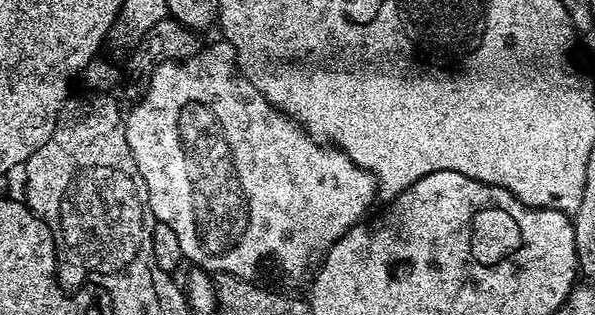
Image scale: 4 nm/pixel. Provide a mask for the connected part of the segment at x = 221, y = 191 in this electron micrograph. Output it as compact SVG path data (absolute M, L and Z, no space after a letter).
M219 41L220 43L212 43L209 45L201 46L200 50L196 54L190 56L190 58L183 62L164 62L158 65L146 79L148 88L144 91L144 96L137 101L132 107L132 112L128 115L128 120L124 123L124 143L128 146L128 151L132 154L131 166L134 168L135 174L142 177L144 182L144 192L148 194L148 210L151 218L156 223L165 223L170 225L170 229L174 229L174 234L178 236L178 245L182 245L182 253L185 260L189 264L195 265L197 268L203 268L209 273L223 273L225 275L239 275L241 277L252 277L252 274L256 271L256 266L267 257L268 251L274 248L280 247L280 267L288 275L300 275L308 267L308 262L312 259L312 254L315 251L319 253L327 252L329 247L335 245L342 238L345 233L355 227L357 223L361 222L369 214L368 210L372 207L372 202L377 202L378 199L378 184L376 178L373 177L366 169L362 169L354 161L350 161L350 157L345 151L341 151L339 147L333 146L320 146L317 151L314 151L314 163L312 163L312 171L310 171L310 181L312 185L308 187L306 181L300 181L294 191L290 191L290 217L292 219L284 219L284 235L274 235L274 237L266 237L264 241L244 241L242 245L238 245L234 251L230 251L226 255L226 251L220 251L220 257L216 259L216 249L214 249L214 243L212 243L212 231L216 229L216 223L212 219L228 219L232 211L232 207L238 207L238 197L244 199L244 193L240 191L240 179L234 177L234 189L228 185L228 157L226 157L226 147L224 143L309 143L312 136L300 126L299 123L294 122L293 119L289 119L287 115L282 111L276 110L275 107L269 105L264 97L258 93L258 89L254 89L254 85L250 85L250 81L245 75L240 72L240 67L236 63L236 50L231 47L226 41Z

